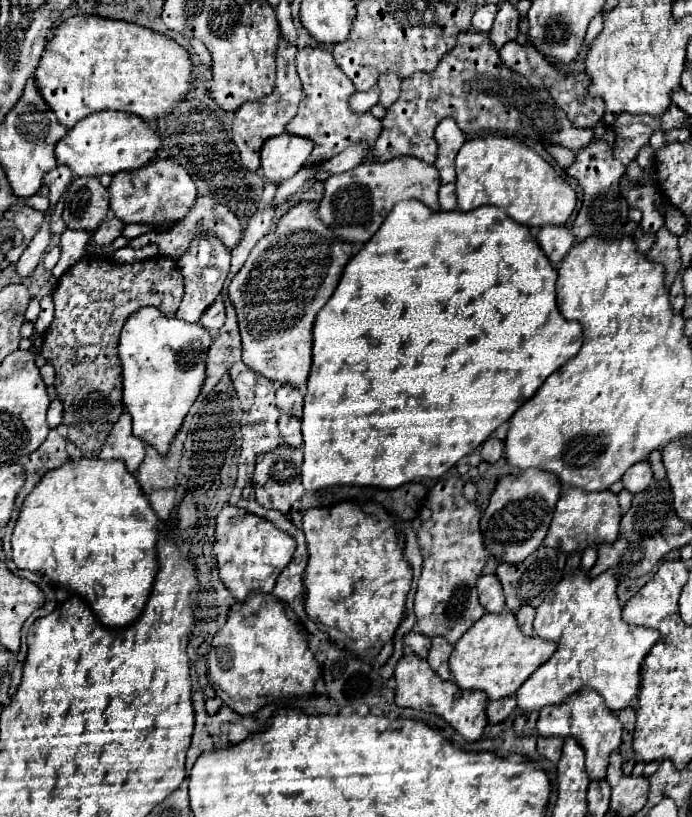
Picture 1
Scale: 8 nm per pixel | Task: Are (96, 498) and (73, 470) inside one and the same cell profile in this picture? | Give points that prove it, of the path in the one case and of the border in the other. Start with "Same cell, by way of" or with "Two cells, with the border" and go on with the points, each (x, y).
Same cell, by way of (80, 477)

